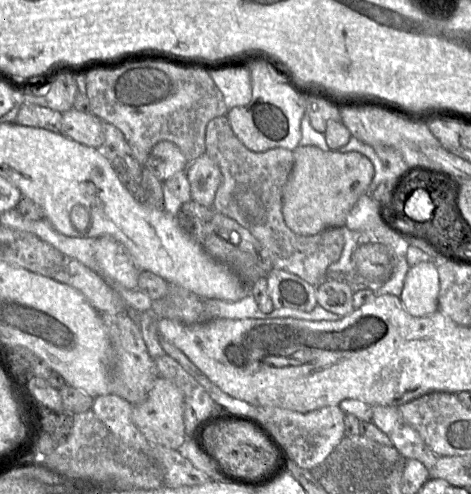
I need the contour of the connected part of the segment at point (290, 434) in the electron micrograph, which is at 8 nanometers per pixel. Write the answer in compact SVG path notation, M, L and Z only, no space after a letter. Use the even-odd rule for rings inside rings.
M328 406L307 413L278 407L257 407L256 418L272 434L285 456L310 471L321 464L345 437L344 415L339 406Z

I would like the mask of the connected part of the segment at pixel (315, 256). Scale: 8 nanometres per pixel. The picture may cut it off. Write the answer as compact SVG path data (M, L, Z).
M224 115L208 122L205 132L205 153L219 166L222 175L213 201L213 209L232 218L253 234L260 242L272 268L289 271L311 285L319 286L328 277L329 266L338 261L341 256L344 247L343 229L342 227L331 227L315 235L303 236L287 226L282 214L282 196L294 163L293 151L285 148L274 148L265 152L249 150L235 136Z

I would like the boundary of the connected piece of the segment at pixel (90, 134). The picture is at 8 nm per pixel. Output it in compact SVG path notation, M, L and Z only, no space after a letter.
M74 108L62 113L60 133L89 147L99 148L104 143L102 120L92 113L80 112Z

